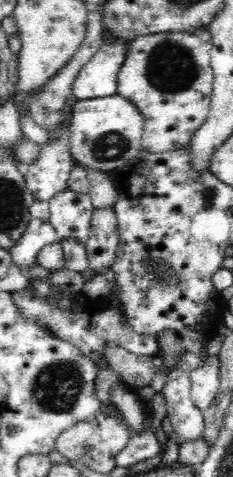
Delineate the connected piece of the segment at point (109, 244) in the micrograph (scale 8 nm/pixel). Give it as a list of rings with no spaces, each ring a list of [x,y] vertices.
[[[96,207],[93,210],[89,239],[86,241],[88,264],[95,274],[109,267],[115,259],[115,252],[120,242],[119,224],[115,208]]]

